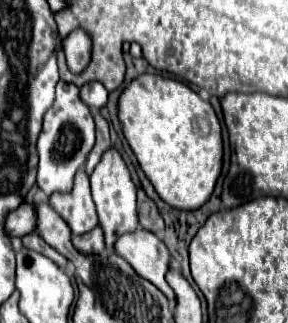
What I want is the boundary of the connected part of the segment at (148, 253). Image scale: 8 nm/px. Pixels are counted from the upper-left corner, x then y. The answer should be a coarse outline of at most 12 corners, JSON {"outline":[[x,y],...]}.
{"outline":[[140,227],[124,233],[114,249],[140,277],[154,283],[174,305],[164,279],[166,245]]}

